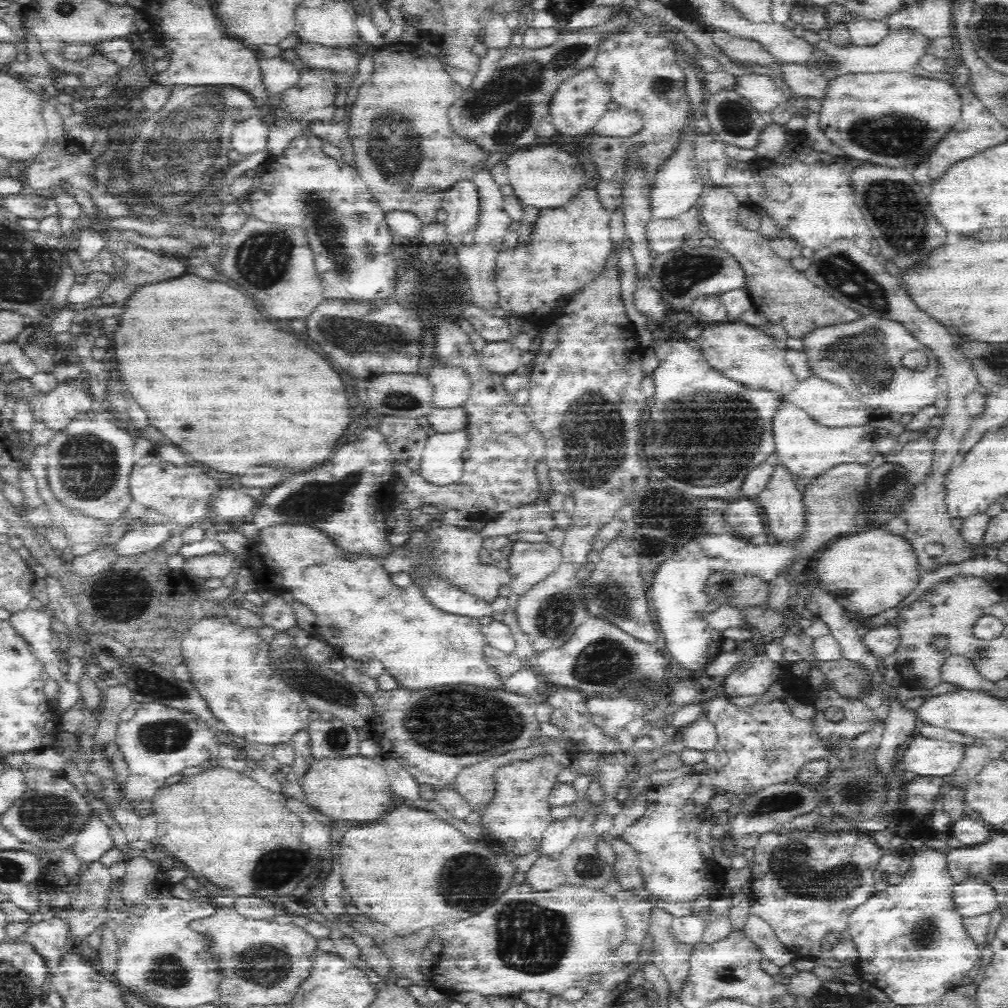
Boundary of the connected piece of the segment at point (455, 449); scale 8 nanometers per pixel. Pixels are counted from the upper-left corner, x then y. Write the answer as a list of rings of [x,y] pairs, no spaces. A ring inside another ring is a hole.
[[[466,430],[454,434],[430,434],[418,474],[434,486],[450,486],[462,476],[462,460],[466,450]]]

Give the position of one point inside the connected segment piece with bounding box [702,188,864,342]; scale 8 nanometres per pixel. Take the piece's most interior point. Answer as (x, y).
(783, 295)

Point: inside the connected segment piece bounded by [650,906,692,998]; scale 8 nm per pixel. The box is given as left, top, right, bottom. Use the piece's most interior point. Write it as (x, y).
(672, 957)

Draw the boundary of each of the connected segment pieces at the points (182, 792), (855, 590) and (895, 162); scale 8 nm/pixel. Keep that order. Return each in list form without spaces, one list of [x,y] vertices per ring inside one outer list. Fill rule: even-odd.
[[[214,768],[194,776],[184,776],[178,784],[162,788],[154,796],[150,814],[156,816],[158,848],[170,852],[172,858],[184,862],[196,872],[196,878],[206,878],[220,888],[250,888],[254,896],[284,896],[290,894],[300,880],[316,868],[316,856],[300,842],[302,820],[286,808],[286,798],[262,788],[256,780],[230,768]]]
[[[868,530],[856,536],[838,538],[818,554],[814,570],[828,594],[856,622],[870,620],[900,606],[900,602],[910,596],[920,582],[920,564],[910,540],[884,530]]]
[[[898,72],[898,74],[842,74],[836,76],[834,80],[828,82],[828,92],[822,98],[822,108],[820,108],[820,118],[818,126],[820,130],[832,140],[838,148],[846,152],[846,156],[856,158],[858,162],[874,164],[874,166],[906,166],[912,172],[912,166],[920,162],[932,146],[944,134],[954,128],[954,122],[958,120],[960,114],[960,98],[950,86],[950,82],[944,80],[934,80],[934,78],[920,78],[920,76],[910,76],[910,72]]]

